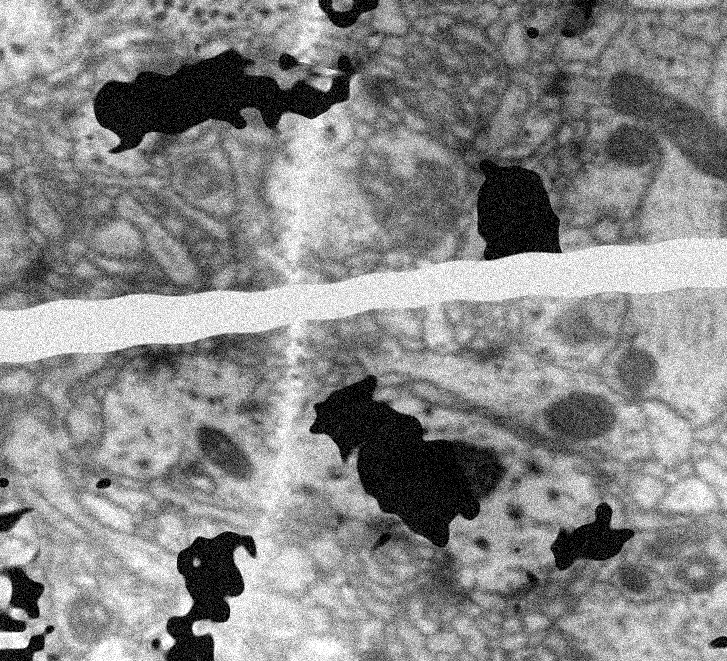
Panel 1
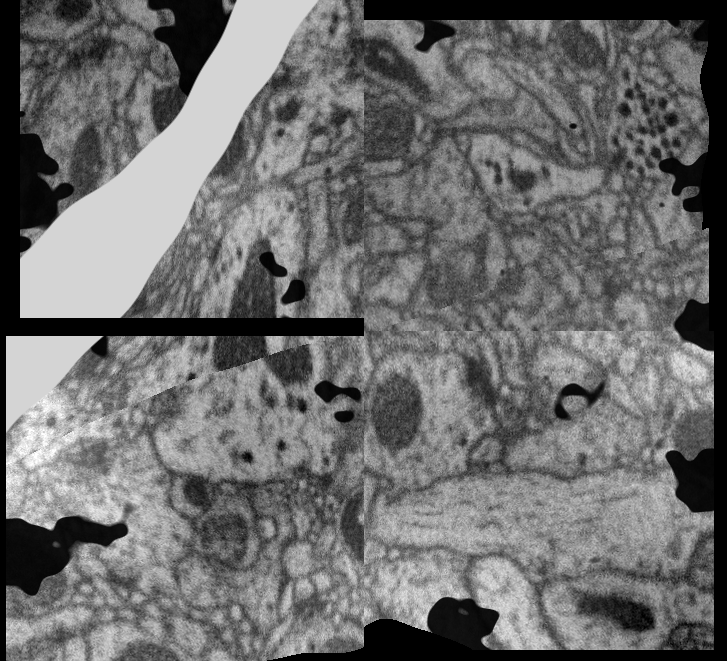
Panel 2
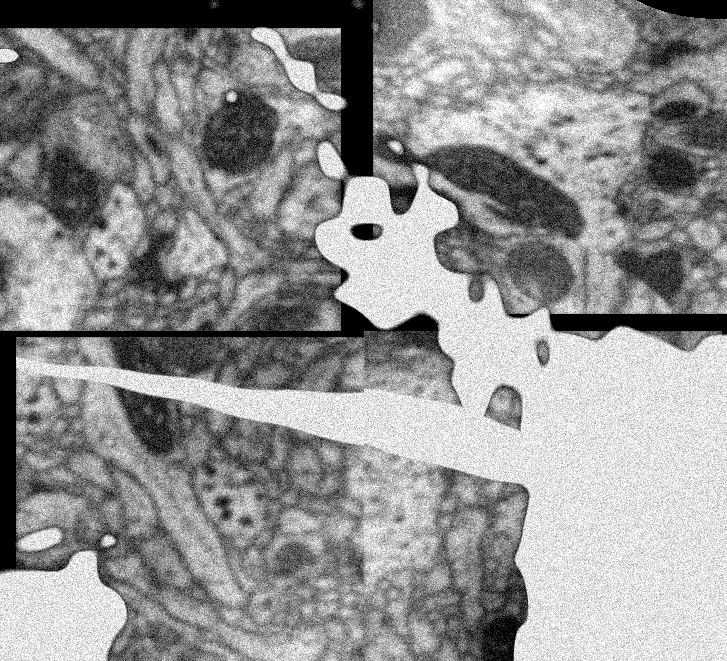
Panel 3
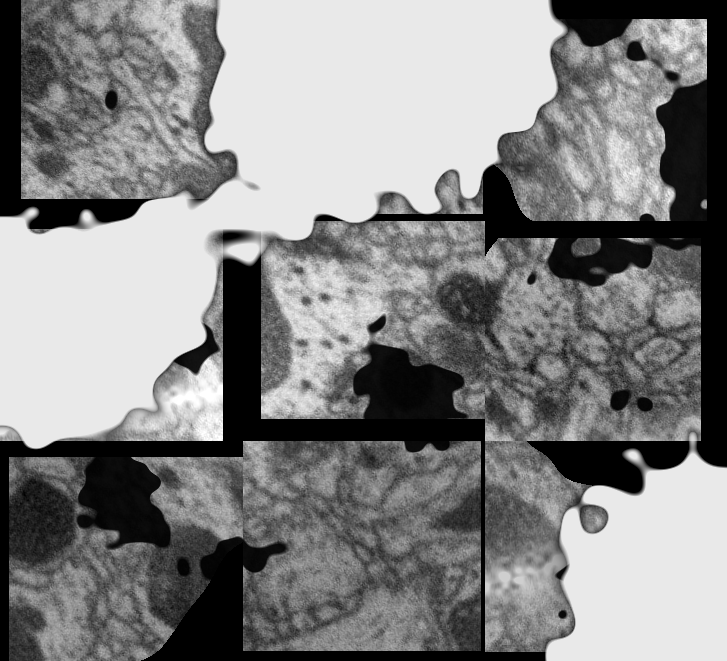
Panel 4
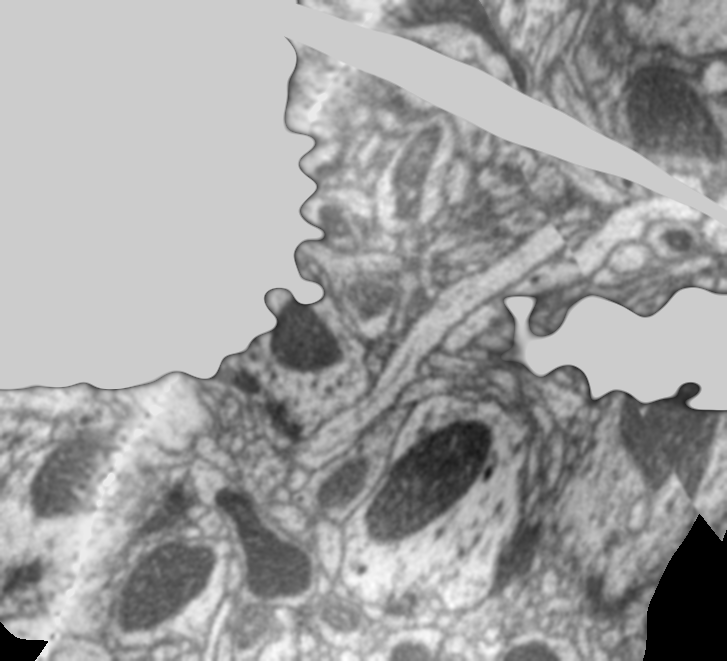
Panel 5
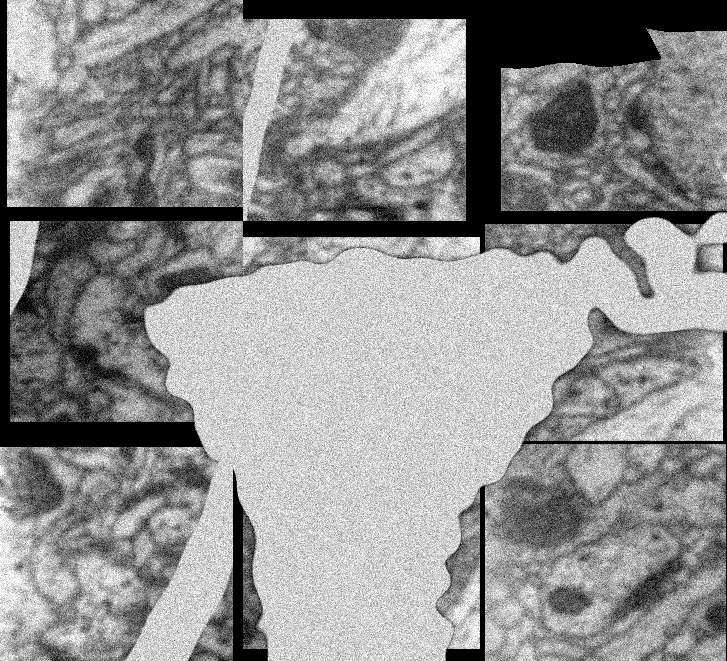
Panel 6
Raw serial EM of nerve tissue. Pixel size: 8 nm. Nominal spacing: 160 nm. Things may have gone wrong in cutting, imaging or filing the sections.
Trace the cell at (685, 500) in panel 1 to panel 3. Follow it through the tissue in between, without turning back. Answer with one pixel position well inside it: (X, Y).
(705, 236)

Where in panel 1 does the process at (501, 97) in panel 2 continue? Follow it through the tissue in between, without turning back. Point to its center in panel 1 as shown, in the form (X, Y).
(204, 180)

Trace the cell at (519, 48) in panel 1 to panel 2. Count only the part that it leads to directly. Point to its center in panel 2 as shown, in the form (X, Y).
(693, 371)

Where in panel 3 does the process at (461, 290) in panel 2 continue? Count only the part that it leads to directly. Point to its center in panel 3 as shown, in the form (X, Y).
(249, 440)

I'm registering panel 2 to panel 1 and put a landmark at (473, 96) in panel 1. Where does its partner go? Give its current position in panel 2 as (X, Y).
(611, 315)

